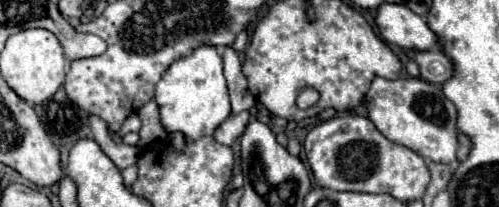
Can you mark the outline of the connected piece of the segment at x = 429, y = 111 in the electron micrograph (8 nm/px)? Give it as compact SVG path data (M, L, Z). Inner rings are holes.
M375 78L367 92L365 108L369 110L369 120L389 140L403 144L433 162L451 164L457 160L457 108L443 94L441 86L437 88L421 78Z

